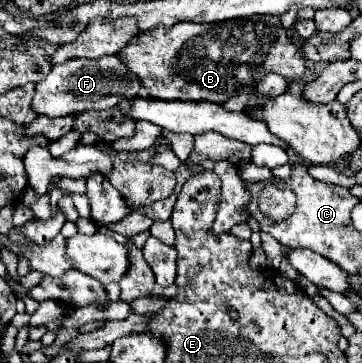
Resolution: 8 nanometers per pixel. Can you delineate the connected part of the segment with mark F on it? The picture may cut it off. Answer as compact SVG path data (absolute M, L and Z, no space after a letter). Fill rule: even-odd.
M104 56L98 60L74 58L64 64L56 64L50 70L48 78L36 84L32 110L48 118L58 118L88 110L106 110L114 108L124 98L140 96L140 88L142 86L140 80L136 80L136 74L130 74L128 68L124 66L124 60L120 60L118 56Z

